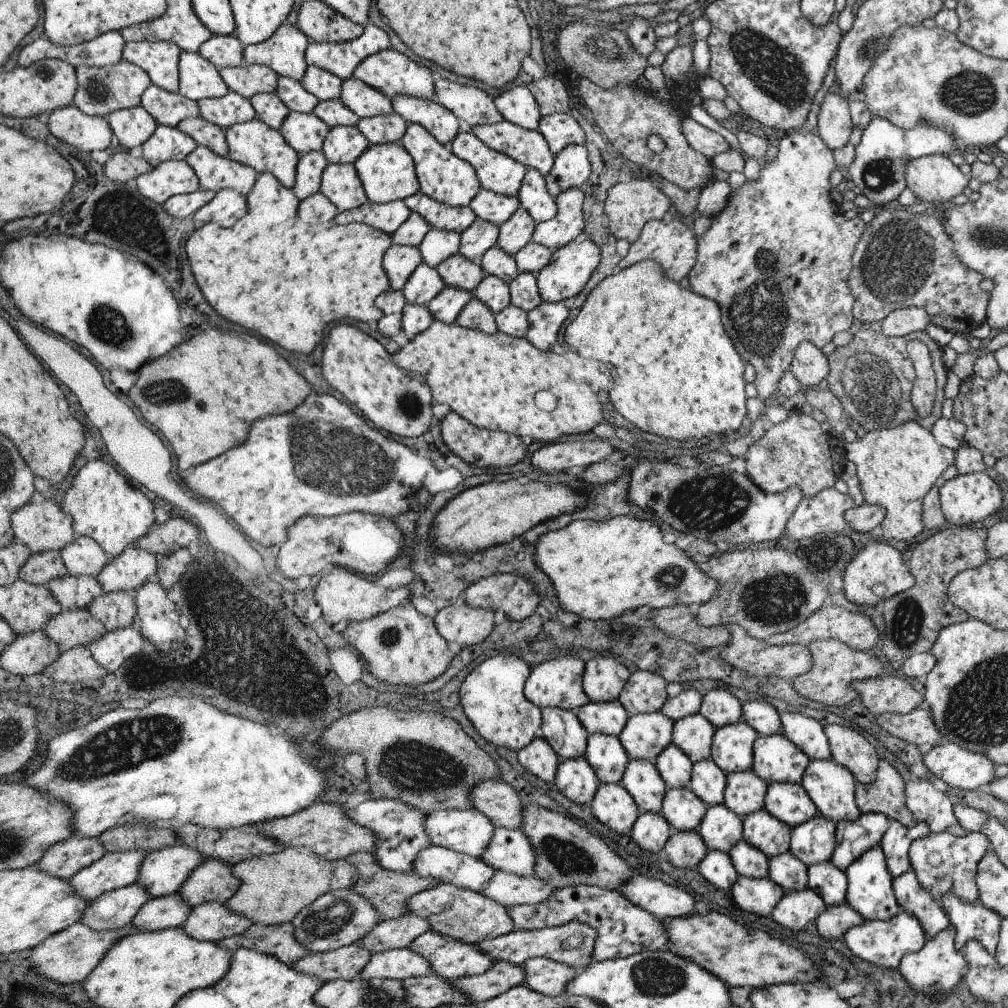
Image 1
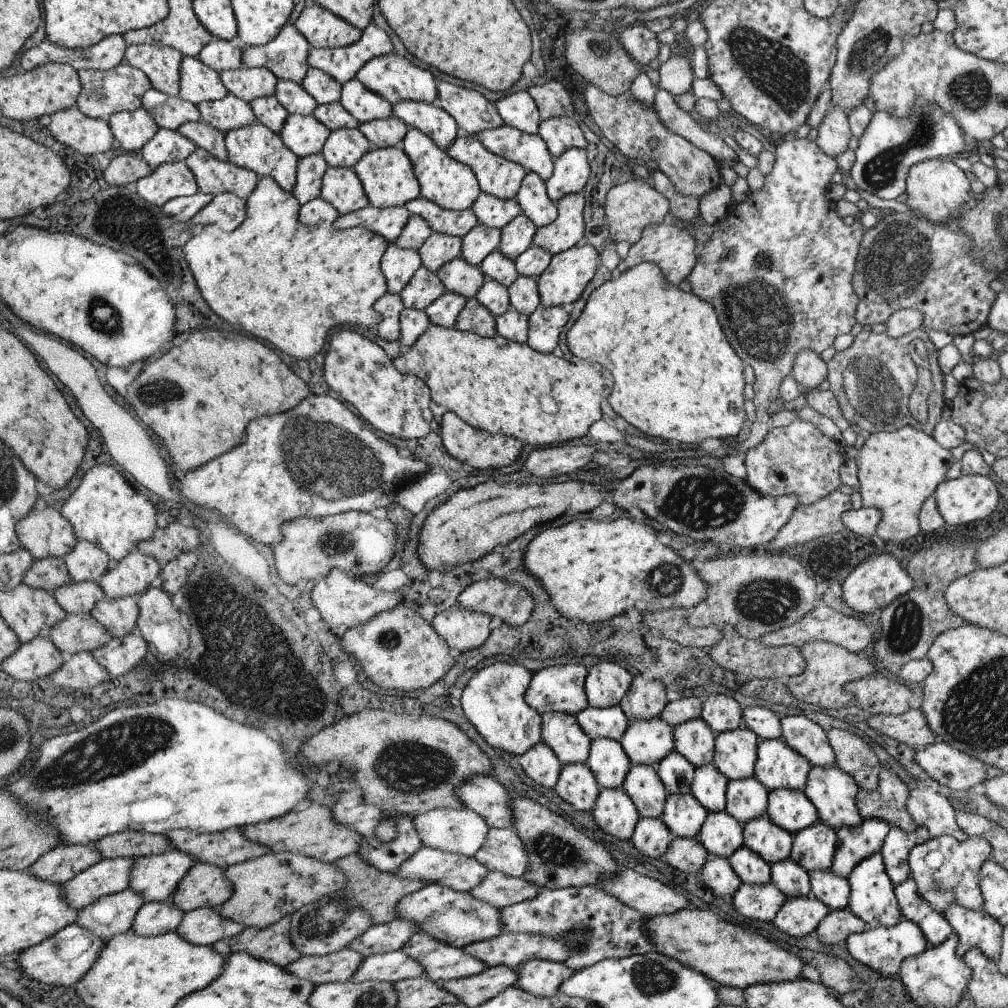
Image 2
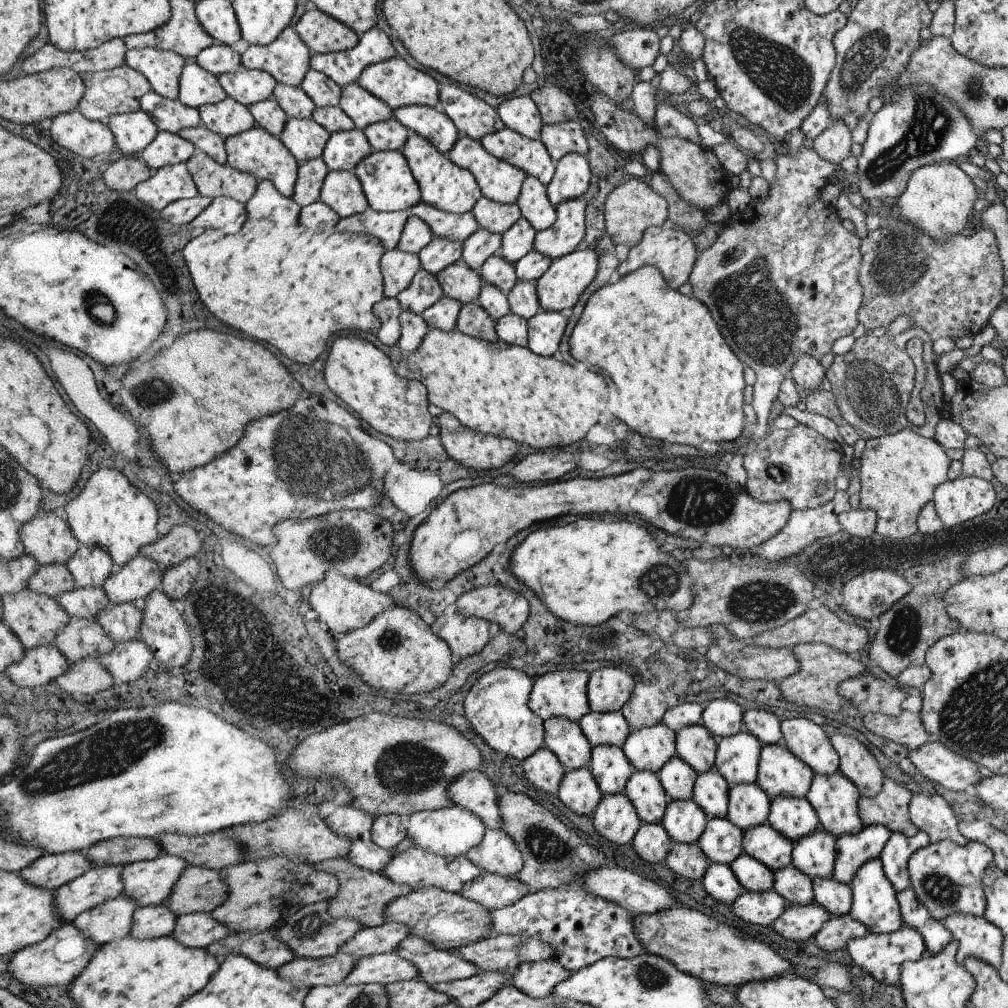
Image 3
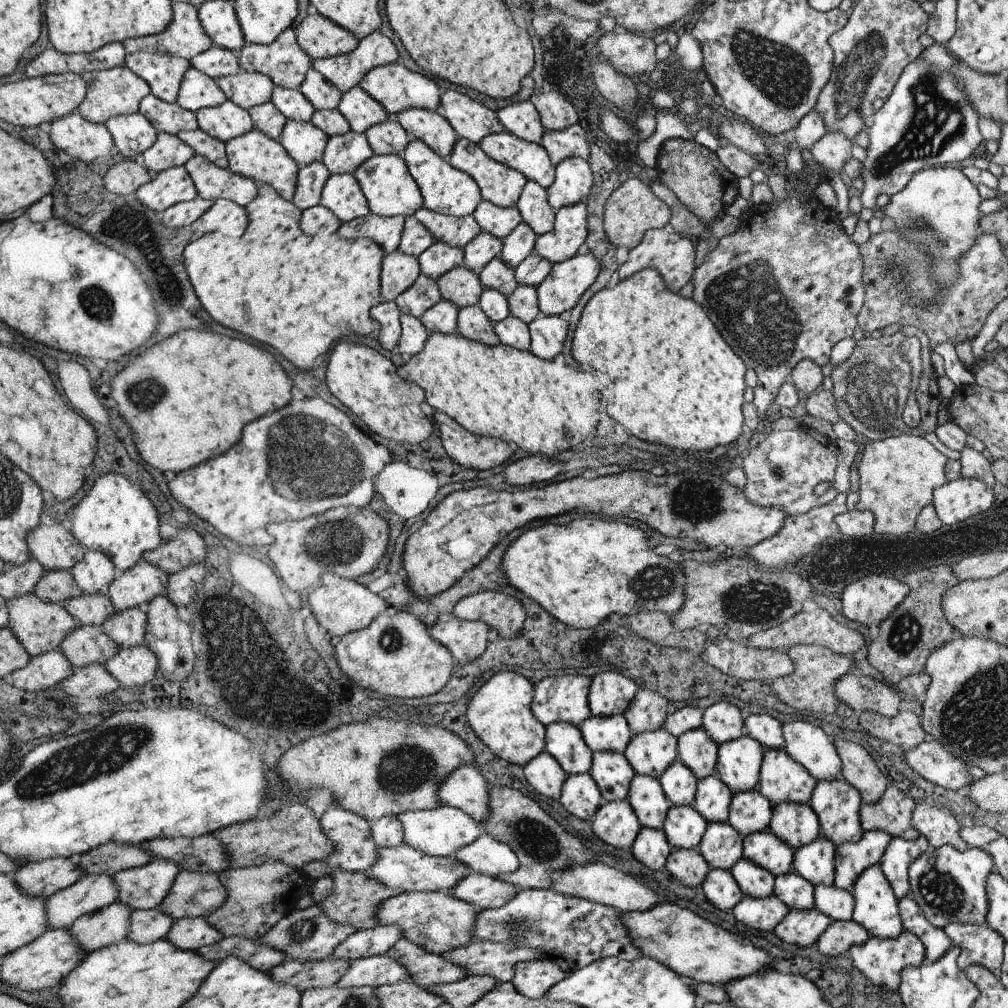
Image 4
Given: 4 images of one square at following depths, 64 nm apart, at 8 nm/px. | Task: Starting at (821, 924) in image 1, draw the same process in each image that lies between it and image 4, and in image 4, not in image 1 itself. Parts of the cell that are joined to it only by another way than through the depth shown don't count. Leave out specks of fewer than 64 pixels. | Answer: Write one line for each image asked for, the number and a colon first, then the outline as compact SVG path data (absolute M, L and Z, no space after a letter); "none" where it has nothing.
2: M839 908L839 910L827 910L827 916L823 916L823 920L819 920L819 924L815 926L817 938L823 944L835 944L847 938L847 934L851 932L861 932L865 930L867 924L863 924L853 912L849 912L849 908Z
3: M849 914L845 916L831 916L823 928L815 934L815 944L821 950L837 950L837 948L845 948L845 944L849 940L855 938L863 938L867 936L867 926L859 920L853 920Z
4: M831 920L827 930L815 942L815 946L825 956L837 956L837 954L843 954L845 950L849 950L851 946L863 946L867 942L867 938L869 938L869 934L861 924L857 924L853 920L849 920L849 922Z

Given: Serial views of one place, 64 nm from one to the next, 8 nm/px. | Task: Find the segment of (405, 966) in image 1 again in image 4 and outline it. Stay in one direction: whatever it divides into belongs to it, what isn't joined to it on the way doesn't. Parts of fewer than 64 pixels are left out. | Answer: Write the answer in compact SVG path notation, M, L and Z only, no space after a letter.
M383 954L349 962L347 974L335 984L337 988L379 988L411 980L411 972L395 958Z

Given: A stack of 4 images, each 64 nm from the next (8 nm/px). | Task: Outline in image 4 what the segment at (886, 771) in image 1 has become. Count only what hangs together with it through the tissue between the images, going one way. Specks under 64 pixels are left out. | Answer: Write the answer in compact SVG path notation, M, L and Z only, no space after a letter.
M887 782L883 796L875 804L863 804L859 808L859 820L863 832L883 830L891 838L915 840L921 836L917 828L911 824L911 814L915 808L915 800L909 794L903 794L895 788L893 782Z

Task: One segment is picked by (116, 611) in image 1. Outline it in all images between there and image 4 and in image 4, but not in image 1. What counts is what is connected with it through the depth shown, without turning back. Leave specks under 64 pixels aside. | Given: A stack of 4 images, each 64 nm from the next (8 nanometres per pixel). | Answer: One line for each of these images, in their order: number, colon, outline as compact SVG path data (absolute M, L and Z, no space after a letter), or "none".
2: M119 596L119 598L101 598L93 604L91 616L107 628L111 636L123 636L129 630L133 630L135 618L137 618L137 600L131 596Z
3: M131 602L117 606L107 604L105 608L99 608L95 616L95 620L105 628L105 632L113 638L115 644L135 640L139 636L141 618L141 610L137 610Z
4: M129 608L123 612L113 612L99 628L119 648L131 648L145 644L145 620L147 614L137 608Z

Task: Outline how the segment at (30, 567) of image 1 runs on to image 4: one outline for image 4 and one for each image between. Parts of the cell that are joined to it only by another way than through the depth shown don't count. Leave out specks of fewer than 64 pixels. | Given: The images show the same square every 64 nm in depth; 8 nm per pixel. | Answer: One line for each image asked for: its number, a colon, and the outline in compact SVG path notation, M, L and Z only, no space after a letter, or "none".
2: M45 556L45 558L33 558L29 568L21 576L21 584L45 590L51 594L53 588L71 582L67 574L67 564L59 556Z
3: M45 564L27 580L27 588L55 600L57 596L75 590L75 580L65 564Z
4: M49 570L43 572L41 580L35 582L33 594L45 602L59 604L63 600L71 600L81 596L81 588L75 584L75 578L69 570Z

